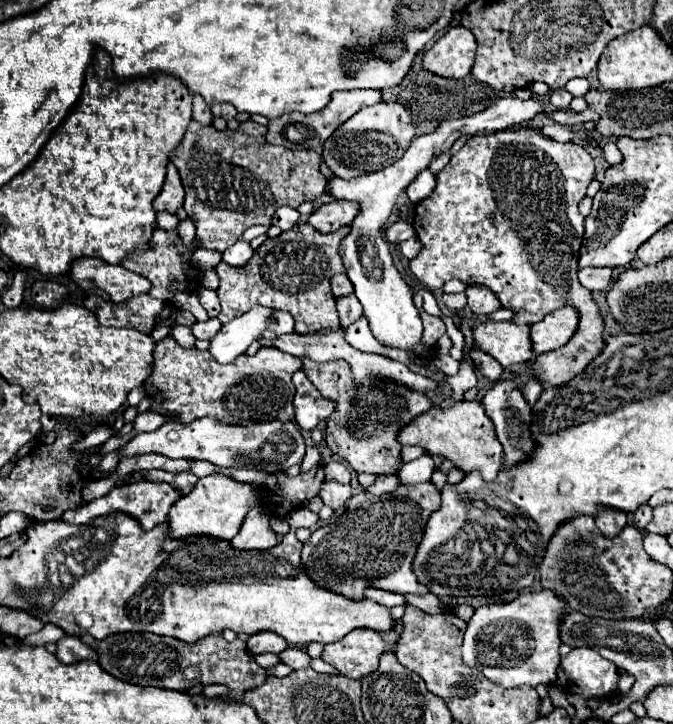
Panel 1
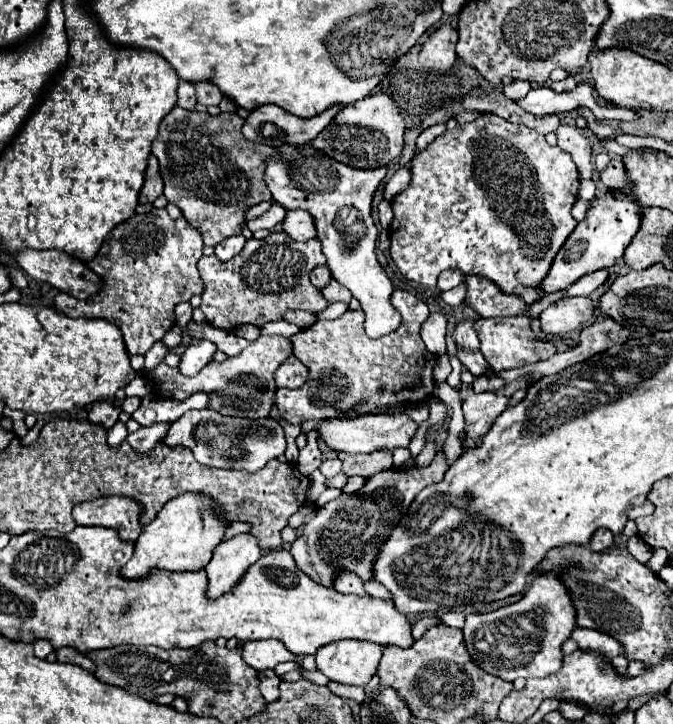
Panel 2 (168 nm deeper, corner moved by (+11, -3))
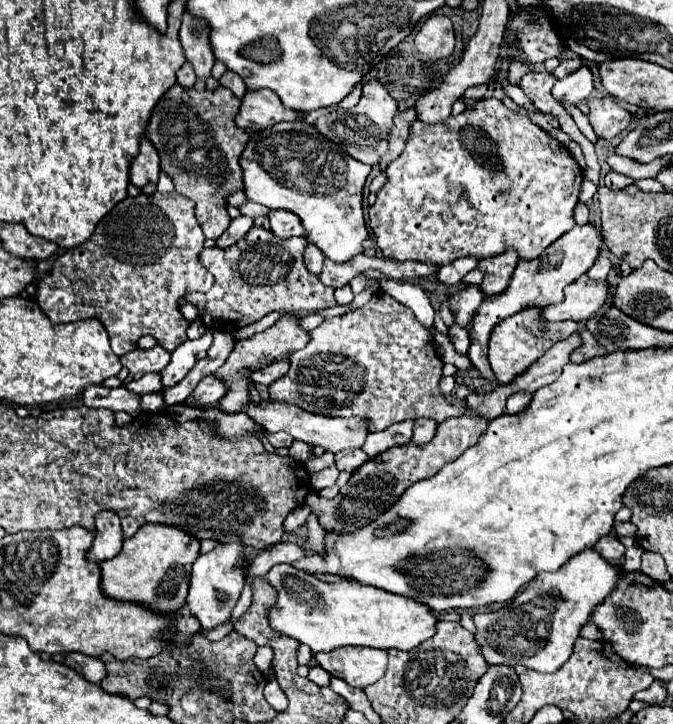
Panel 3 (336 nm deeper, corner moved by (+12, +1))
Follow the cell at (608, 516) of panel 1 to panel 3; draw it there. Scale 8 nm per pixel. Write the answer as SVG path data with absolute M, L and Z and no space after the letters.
M602 537L596 545L594 545L594 549L606 559L606 561L610 561L610 563L618 563L620 561L620 557L624 555L624 545L616 539L616 537Z

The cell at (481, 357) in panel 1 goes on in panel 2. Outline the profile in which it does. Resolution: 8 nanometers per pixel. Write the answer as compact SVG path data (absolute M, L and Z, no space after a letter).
M461 321L461 323L457 323L457 329L455 329L455 333L453 333L453 339L455 339L455 343L457 343L459 349L479 351L479 339L477 339L477 333L475 333L471 321Z

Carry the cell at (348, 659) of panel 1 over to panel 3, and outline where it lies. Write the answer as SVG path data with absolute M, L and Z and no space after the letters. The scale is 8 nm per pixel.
M340 647L314 655L318 665L332 677L344 679L352 687L368 687L386 673L386 651L372 647Z

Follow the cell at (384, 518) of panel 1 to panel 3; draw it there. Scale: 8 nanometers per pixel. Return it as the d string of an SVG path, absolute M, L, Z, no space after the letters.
M478 415L446 419L436 427L436 435L432 437L430 443L426 443L426 445L406 443L400 447L392 447L392 449L372 457L364 465L360 465L360 469L356 469L352 473L350 483L346 483L340 489L340 491L348 491L348 495L338 495L334 499L322 499L320 495L310 493L306 497L306 503L310 505L312 513L318 517L318 521L324 529L336 529L336 531L360 529L360 527L372 523L376 517L380 517L380 513L390 509L390 505L394 505L398 501L398 497L410 485L414 485L420 479L434 477L434 473L438 473L446 463L458 459L468 447L476 445L480 435L486 431L486 427L488 427L488 421L484 421L484 417L478 417Z

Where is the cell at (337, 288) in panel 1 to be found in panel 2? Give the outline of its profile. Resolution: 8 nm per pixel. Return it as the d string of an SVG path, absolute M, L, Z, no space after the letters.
M325 265L315 267L315 269L313 269L313 273L311 273L311 281L313 281L313 285L315 285L317 289L323 289L325 285L329 285L329 281L331 281L329 267L325 267Z

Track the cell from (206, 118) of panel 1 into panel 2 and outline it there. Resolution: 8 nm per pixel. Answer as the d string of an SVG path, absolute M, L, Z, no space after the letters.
M179 83L179 89L177 89L177 97L179 97L179 103L183 109L195 109L195 87L189 85L189 83Z

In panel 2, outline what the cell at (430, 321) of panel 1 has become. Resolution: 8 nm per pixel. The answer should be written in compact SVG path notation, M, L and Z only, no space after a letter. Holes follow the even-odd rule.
M397 289L391 295L391 301L395 309L401 313L403 323L397 331L381 337L381 339L369 339L363 331L363 311L347 311L335 321L317 321L309 325L305 331L299 331L291 337L293 343L293 355L309 367L309 381L307 385L299 389L277 389L277 409L279 415L291 423L291 425L301 425L301 421L319 421L319 419L333 419L339 413L345 413L347 417L351 415L365 415L371 413L375 407L391 405L391 403L419 403L425 401L433 395L435 379L433 379L433 363L435 355L431 355L421 339L421 327L429 317L427 305L413 293ZM361 403L359 409L355 405Z

